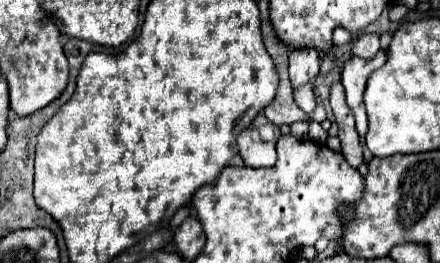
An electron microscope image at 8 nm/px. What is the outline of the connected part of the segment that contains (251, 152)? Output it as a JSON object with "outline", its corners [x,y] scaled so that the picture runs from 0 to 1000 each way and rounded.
{"outline":[[[586,433],[586,449],[577,449],[545,510],[541,510],[541,563],[545,563],[545,593],[555,608],[559,631],[568,639],[595,639],[595,631],[618,631],[627,616],[627,570],[623,548],[636,517],[632,487],[623,502],[618,532],[600,532],[591,510],[595,479],[609,479],[618,464],[609,464],[609,449],[600,449],[600,433]]]}

